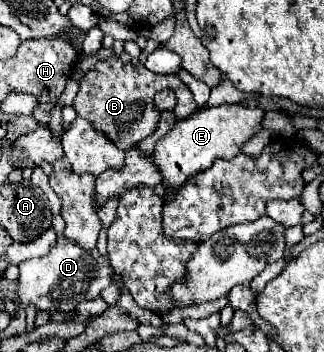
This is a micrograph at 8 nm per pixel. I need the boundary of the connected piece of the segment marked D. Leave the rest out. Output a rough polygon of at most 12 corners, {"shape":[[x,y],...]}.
{"shape":[[59,236],[19,264],[19,306],[71,312],[111,284],[111,264]]}

